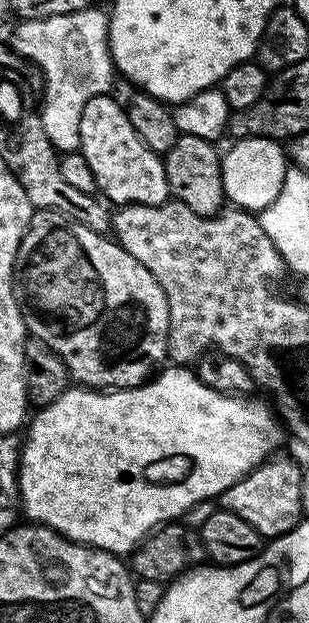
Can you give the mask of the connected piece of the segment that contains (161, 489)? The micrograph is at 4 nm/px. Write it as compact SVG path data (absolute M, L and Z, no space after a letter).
M169 364L156 376L142 384L132 386L129 390L98 390L96 388L70 388L51 404L40 407L37 414L28 419L27 429L24 431L25 442L19 446L19 461L17 464L17 493L19 506L30 523L39 526L50 526L58 530L64 538L72 542L81 542L84 546L94 546L118 556L132 555L133 551L157 529L180 519L180 514L188 512L192 506L205 502L208 498L220 499L221 494L231 484L243 480L256 466L268 462L270 457L278 453L281 441L287 438L282 423L275 417L275 410L268 401L260 402L254 396L238 396L224 394L207 384L203 384L192 369L181 364Z

